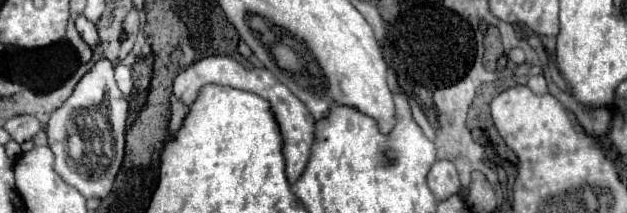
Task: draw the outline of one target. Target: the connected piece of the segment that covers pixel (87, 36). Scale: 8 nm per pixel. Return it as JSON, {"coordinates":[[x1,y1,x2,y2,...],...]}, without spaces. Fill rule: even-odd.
{"coordinates":[[79,16,79,18,75,20,75,26,77,26,77,32,81,34,81,38,85,40,85,44,87,44,89,48,95,48,95,46,99,44,97,28,95,28,95,24,91,24,85,16]]}

